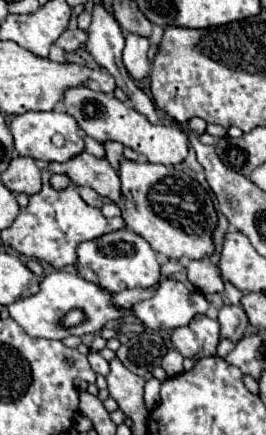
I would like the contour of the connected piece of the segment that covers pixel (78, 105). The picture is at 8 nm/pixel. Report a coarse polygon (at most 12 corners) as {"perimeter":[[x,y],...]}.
{"perimeter":[[86,85],[62,99],[98,143],[118,141],[150,163],[188,155],[180,127],[150,123],[132,105]]}

